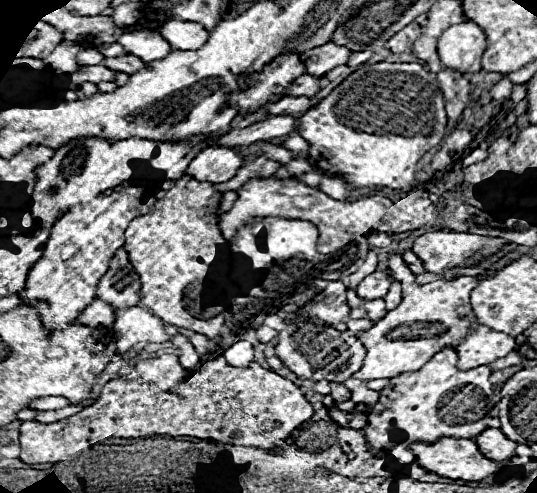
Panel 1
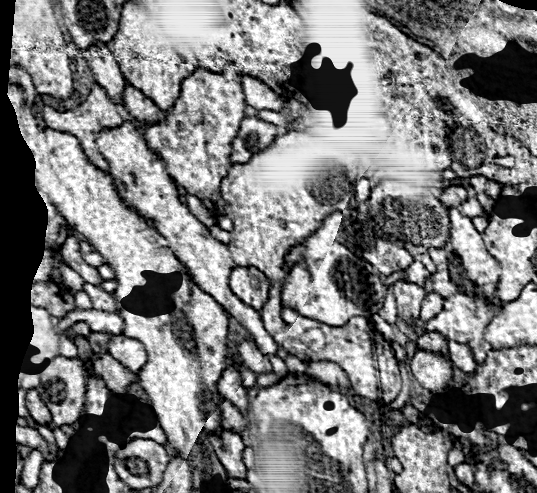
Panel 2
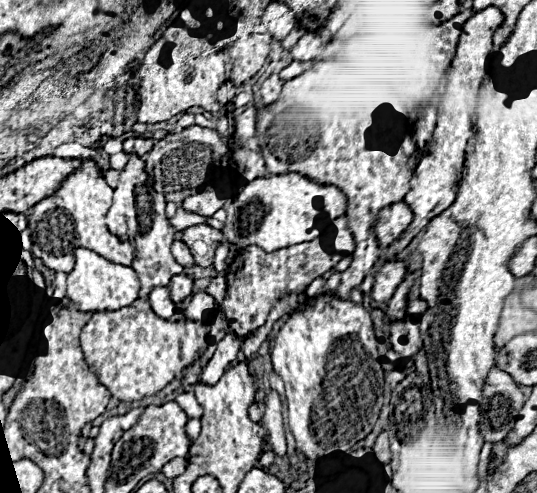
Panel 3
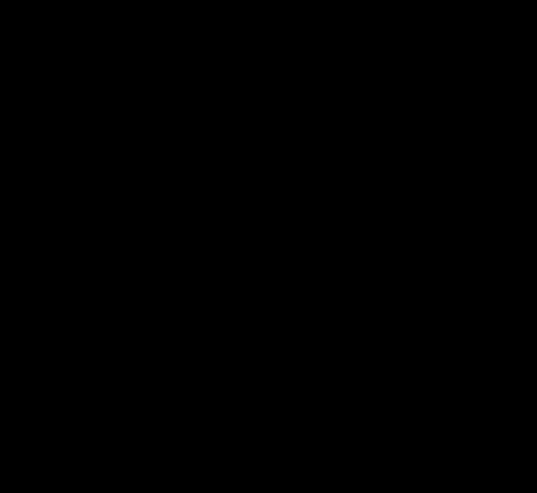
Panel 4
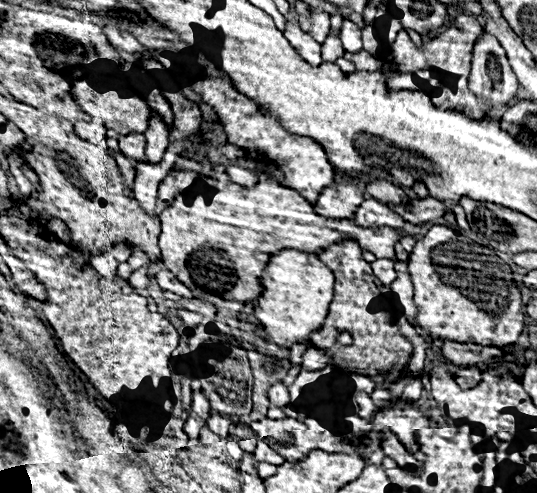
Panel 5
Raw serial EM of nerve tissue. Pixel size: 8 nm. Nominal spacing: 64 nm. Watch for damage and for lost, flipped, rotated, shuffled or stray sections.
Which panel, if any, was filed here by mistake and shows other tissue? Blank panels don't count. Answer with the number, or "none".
none

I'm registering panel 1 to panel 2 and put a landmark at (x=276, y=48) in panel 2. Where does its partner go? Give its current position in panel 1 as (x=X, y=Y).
(x=81, y=363)

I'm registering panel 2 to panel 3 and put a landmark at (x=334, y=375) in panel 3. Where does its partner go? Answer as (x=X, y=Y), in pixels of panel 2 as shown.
(x=305, y=451)

